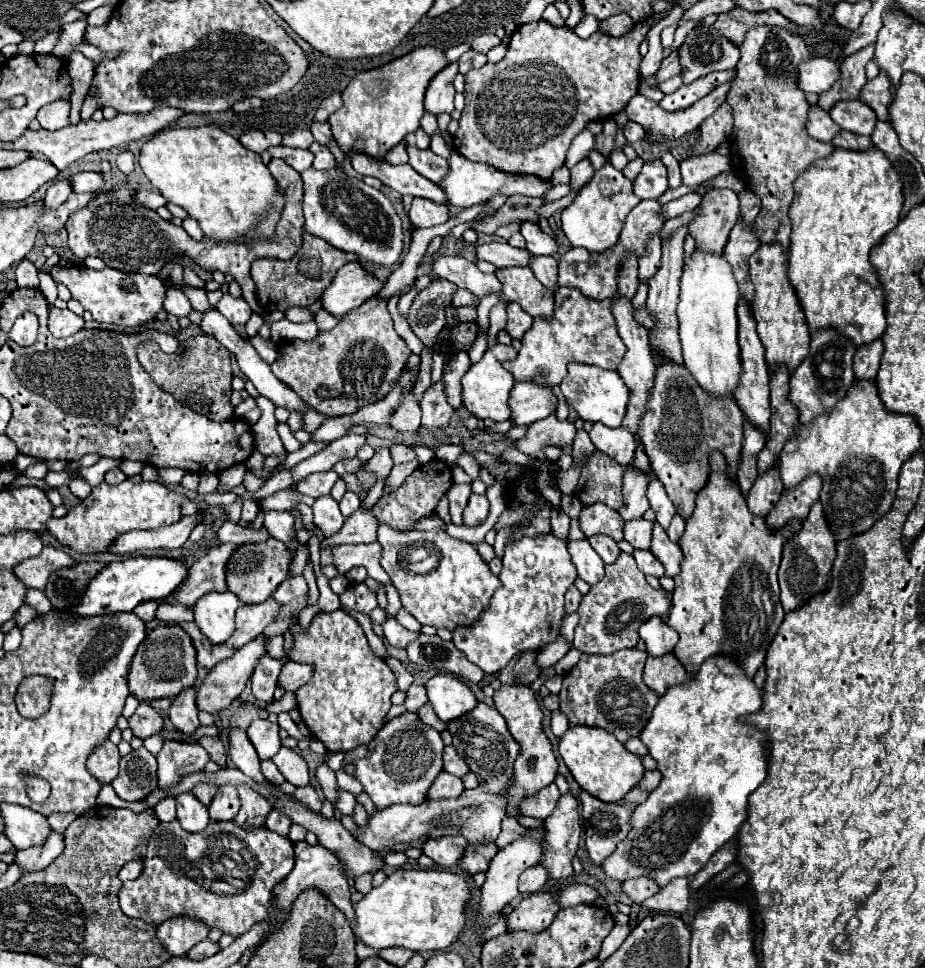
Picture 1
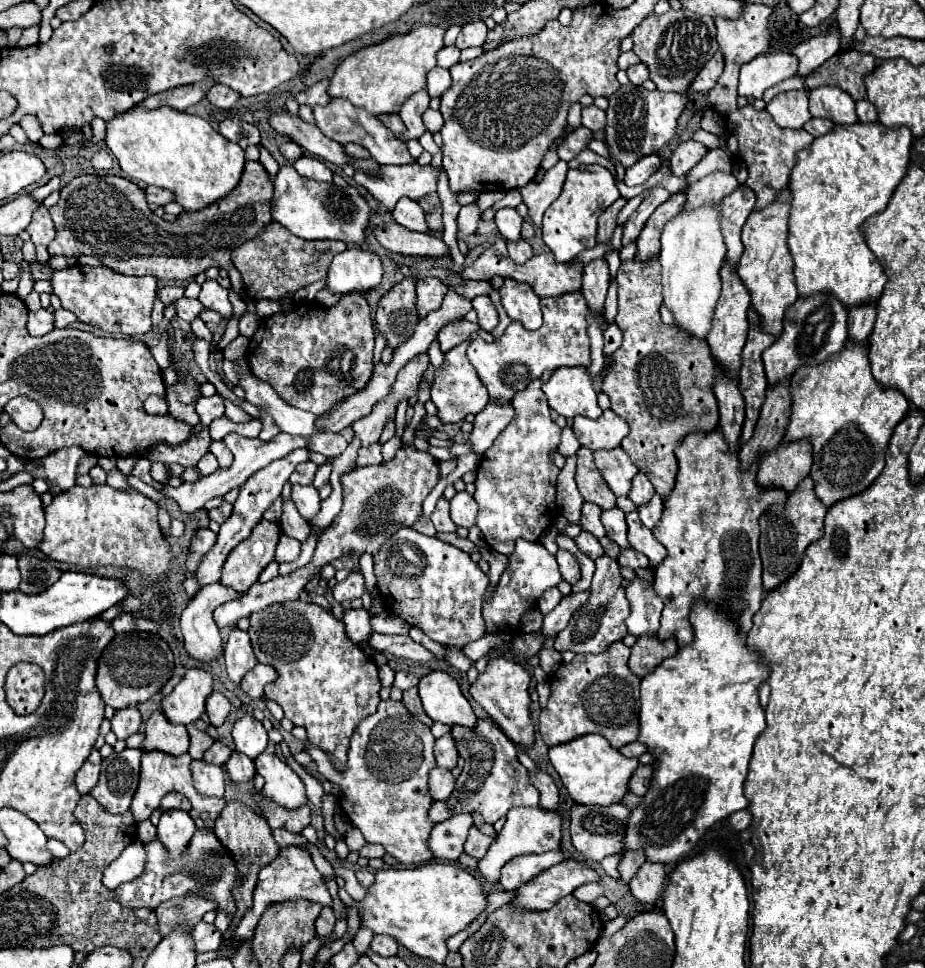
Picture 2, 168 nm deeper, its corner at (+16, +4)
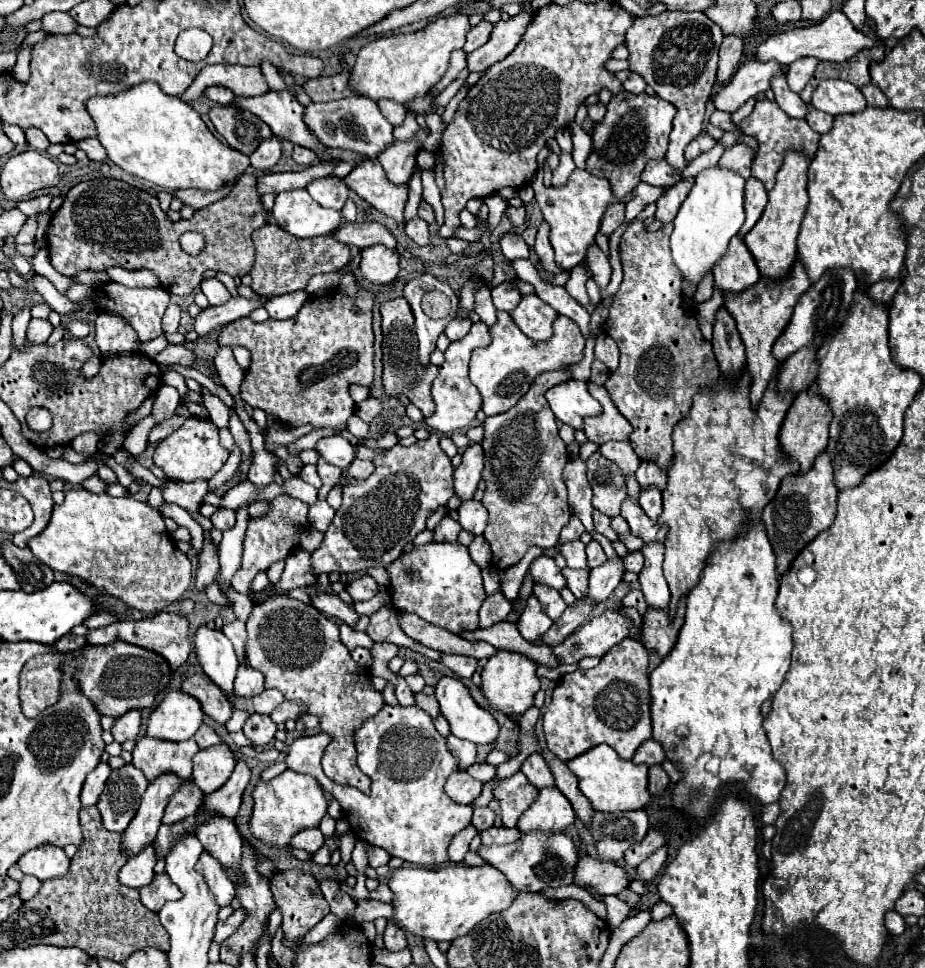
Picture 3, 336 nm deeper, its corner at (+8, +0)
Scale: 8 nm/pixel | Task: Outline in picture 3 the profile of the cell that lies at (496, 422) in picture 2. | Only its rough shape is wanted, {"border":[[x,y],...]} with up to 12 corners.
{"border":[[482,443],[466,447],[454,491],[472,499],[484,469]]}

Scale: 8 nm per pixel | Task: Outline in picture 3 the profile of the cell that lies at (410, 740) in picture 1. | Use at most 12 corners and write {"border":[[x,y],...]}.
{"border":[[384,705],[356,731],[368,795],[336,785],[324,733],[288,769],[338,799],[350,831],[422,867],[446,863],[472,809],[430,715]]}

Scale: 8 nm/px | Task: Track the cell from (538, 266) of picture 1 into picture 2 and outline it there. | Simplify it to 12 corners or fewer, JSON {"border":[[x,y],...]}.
{"border":[[508,241],[508,255],[516,263],[532,257],[532,247],[520,241]]}

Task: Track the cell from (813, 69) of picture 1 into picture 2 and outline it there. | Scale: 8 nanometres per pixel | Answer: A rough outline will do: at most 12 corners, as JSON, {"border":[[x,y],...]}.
{"border":[[790,53],[758,55],[740,67],[738,95],[760,99],[768,87],[794,77]]}

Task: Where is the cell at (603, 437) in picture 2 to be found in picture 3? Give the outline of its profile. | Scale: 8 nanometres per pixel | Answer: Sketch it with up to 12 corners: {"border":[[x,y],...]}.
{"border":[[590,383],[604,413],[584,419],[588,441],[628,441],[632,425],[608,391]]}

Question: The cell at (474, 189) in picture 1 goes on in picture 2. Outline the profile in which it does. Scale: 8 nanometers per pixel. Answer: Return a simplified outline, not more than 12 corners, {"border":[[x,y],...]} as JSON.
{"border":[[384,165],[354,173],[388,213],[398,199],[436,191],[432,165]]}

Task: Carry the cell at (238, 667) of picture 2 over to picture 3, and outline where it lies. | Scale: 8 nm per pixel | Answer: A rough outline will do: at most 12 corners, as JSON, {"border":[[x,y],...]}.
{"border":[[238,619],[224,625],[240,665],[246,665],[246,625]]}

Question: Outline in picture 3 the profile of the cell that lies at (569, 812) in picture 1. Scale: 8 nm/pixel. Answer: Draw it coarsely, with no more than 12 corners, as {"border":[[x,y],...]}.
{"border":[[538,753],[528,755],[522,773],[538,787],[556,787],[554,775]]}

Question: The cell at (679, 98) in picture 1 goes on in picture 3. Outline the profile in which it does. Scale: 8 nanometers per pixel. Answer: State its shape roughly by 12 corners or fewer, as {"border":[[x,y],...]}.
{"border":[[734,35],[720,45],[718,83],[738,69],[744,43]]}

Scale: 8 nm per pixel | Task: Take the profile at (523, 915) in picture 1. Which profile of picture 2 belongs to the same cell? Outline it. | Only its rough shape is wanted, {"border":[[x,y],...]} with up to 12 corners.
{"border":[[564,859],[520,887],[512,903],[550,909],[580,885],[592,867]]}

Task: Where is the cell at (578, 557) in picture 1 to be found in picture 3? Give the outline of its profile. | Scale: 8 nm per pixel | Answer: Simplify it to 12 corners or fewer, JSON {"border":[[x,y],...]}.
{"border":[[562,569],[568,589],[576,599],[588,593],[586,569]]}

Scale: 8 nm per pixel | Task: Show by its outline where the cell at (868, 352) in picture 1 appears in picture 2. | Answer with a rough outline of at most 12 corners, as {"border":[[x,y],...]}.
{"border":[[876,301],[848,311],[848,337],[864,343],[876,321]]}

